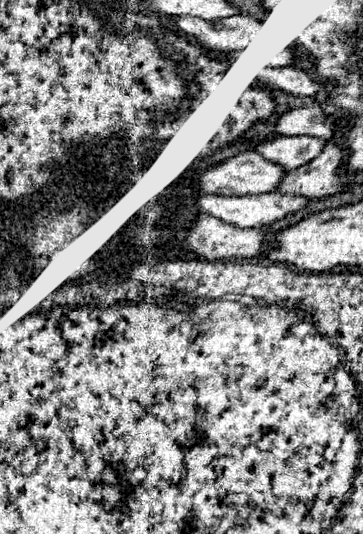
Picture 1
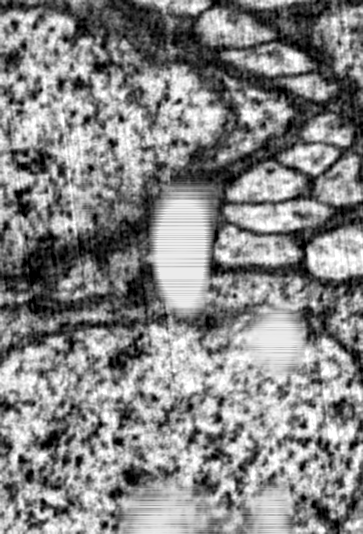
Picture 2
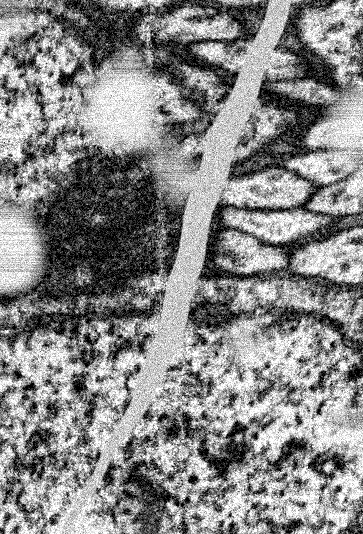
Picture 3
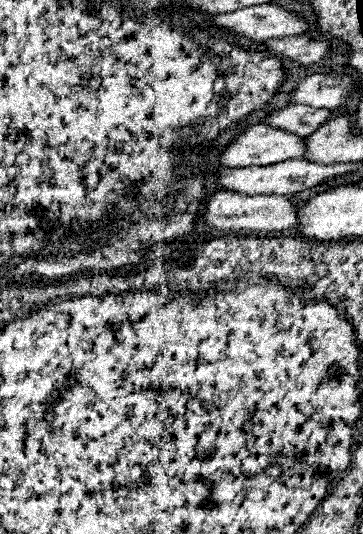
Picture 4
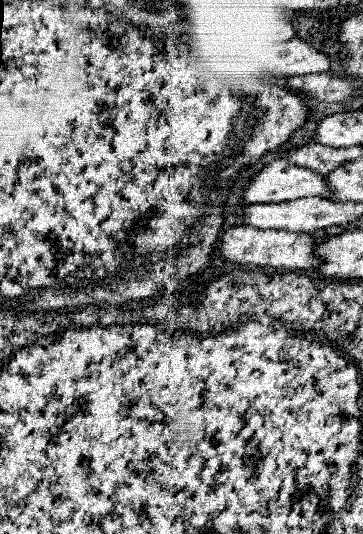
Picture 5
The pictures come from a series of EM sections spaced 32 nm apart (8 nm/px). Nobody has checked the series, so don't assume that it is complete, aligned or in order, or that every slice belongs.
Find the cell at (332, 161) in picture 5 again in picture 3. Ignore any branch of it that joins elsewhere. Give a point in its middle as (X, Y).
(325, 167)

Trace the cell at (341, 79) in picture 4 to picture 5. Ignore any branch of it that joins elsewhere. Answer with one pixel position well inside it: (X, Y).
(346, 130)

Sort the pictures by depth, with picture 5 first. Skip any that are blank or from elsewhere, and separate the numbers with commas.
5, 4, 2, 1, 3

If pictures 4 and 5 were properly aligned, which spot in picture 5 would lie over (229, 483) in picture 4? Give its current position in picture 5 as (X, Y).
(230, 518)

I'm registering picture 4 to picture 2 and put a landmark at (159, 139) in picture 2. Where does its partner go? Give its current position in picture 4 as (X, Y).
(144, 107)

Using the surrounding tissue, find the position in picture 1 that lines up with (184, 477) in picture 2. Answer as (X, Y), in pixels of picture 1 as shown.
(164, 467)

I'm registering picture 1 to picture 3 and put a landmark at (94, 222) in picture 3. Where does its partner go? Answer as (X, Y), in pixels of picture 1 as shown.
(65, 192)

